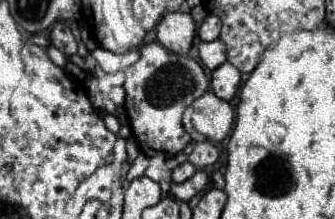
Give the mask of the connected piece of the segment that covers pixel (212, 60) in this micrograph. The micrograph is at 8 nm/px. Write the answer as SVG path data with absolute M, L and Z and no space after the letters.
M220 39L200 45L200 59L208 69L216 69L226 61L226 45Z

